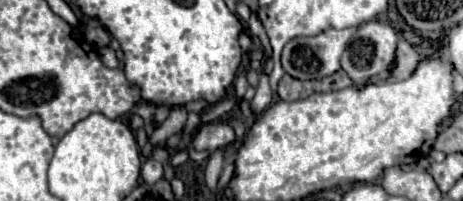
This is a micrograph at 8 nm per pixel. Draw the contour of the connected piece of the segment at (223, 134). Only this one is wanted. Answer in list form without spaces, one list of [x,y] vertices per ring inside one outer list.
[[[202,124],[194,136],[192,136],[192,146],[196,150],[210,150],[214,152],[216,148],[224,148],[226,144],[230,144],[234,140],[234,130],[228,124]]]

